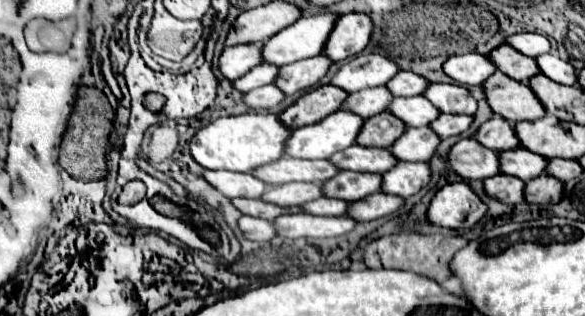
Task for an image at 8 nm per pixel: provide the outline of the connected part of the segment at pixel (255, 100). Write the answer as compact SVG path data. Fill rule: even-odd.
M275 84L253 88L253 92L245 94L245 102L255 110L269 110L277 106L283 98L285 98L285 92L281 92L281 88L277 88Z

